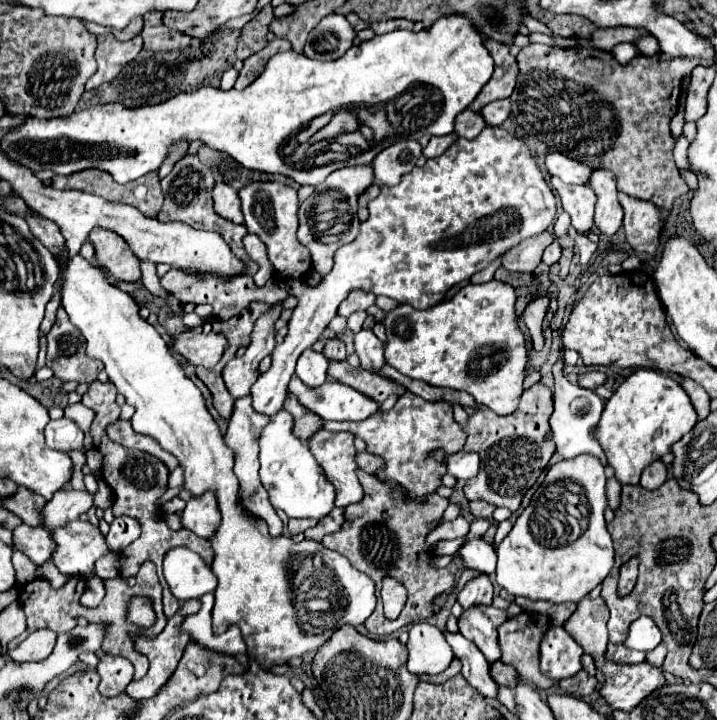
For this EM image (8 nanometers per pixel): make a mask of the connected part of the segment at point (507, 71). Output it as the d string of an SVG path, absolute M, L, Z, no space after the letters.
M483 39L483 45L491 53L491 57L495 59L495 73L493 73L491 81L487 83L487 87L483 87L483 91L477 95L475 103L471 103L473 111L481 111L481 107L489 105L491 101L499 101L499 99L509 97L515 89L517 75L519 75L517 61L509 53L507 45L497 43L493 39Z

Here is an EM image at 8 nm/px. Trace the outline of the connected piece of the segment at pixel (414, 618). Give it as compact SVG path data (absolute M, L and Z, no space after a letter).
M361 471L361 483L365 489L363 501L345 507L345 527L341 527L341 531L337 533L324 537L321 544L331 551L341 553L343 557L349 559L349 563L355 569L369 575L375 583L377 597L385 575L401 581L407 587L409 601L395 621L385 619L381 601L377 603L371 617L365 621L369 633L383 637L399 631L405 625L415 625L423 619L429 619L433 615L433 599L455 587L455 577L449 569L435 569L429 565L435 555L425 543L431 525L441 525L449 499L439 495L429 495L423 503L407 503L401 499L401 495L395 495L395 491L387 487L387 483L379 483L375 475L365 471Z

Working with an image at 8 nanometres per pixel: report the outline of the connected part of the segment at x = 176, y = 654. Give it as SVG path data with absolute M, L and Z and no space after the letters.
M187 599L187 601L183 601L181 609L179 609L171 619L167 619L165 629L163 629L155 639L149 639L149 637L143 635L142 632L137 633L137 635L133 637L135 649L137 649L139 653L147 655L151 667L149 667L149 673L147 673L141 681L133 681L133 683L125 689L129 697L133 697L133 699L137 699L137 701L139 701L139 699L149 699L149 697L157 695L157 693L167 685L167 681L171 679L171 675L173 675L175 669L177 669L177 663L179 663L181 657L183 657L185 645L189 643L189 633L185 633L185 631L181 629L181 623L183 623L183 619L185 619L187 615L193 615L193 613L197 613L199 609L201 609L199 599Z

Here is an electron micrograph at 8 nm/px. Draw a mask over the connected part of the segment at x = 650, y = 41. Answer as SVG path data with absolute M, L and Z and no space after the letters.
M651 35L637 37L637 39L633 41L633 45L635 45L637 51L643 53L643 55L655 55L655 53L659 53L659 45L655 43L655 39L653 39Z

